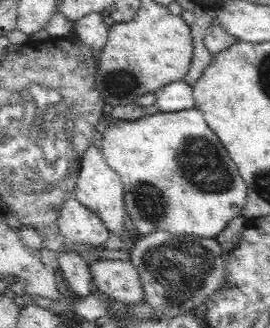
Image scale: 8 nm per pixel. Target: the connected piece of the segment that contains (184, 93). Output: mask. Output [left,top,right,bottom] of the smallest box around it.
[155,79,194,113]

